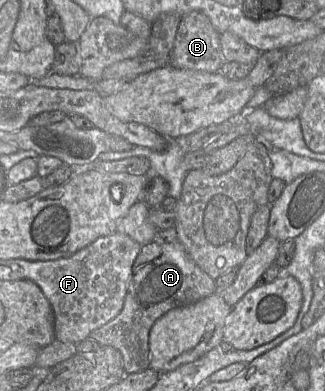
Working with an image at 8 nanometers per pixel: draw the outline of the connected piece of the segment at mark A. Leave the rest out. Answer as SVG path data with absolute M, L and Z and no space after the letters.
M177 240L142 246L129 276L124 304L116 317L89 335L101 346L112 346L122 356L127 374L150 368L149 333L157 319L169 310L193 304L216 291L216 283L206 274Z

